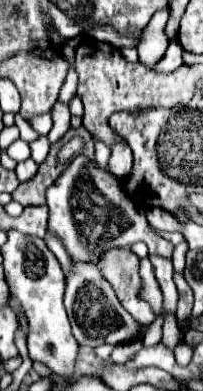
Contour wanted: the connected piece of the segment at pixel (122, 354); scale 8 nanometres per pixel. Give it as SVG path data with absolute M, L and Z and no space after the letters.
M137 340L137 342L131 342L131 344L119 344L113 348L113 354L111 354L111 360L117 362L117 364L125 364L127 360L131 360L139 350L143 348L143 344Z

